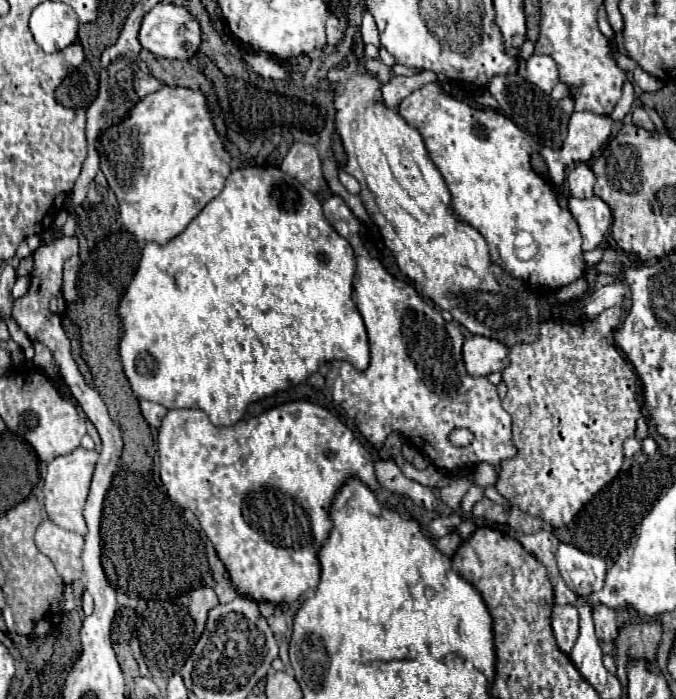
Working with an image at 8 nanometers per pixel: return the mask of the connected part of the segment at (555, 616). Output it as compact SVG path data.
M554 606L552 610L552 630L558 642L558 648L564 654L570 654L578 640L578 608L576 606Z

